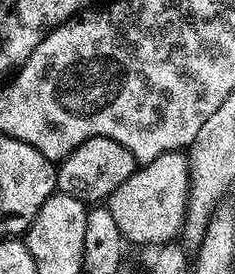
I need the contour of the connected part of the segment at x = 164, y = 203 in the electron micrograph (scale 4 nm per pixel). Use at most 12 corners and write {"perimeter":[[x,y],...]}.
{"perimeter":[[188,160],[143,163],[107,208],[126,244],[176,240]]}

